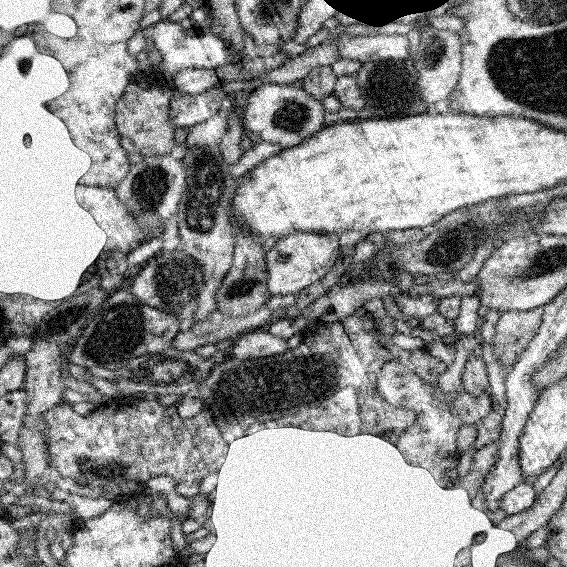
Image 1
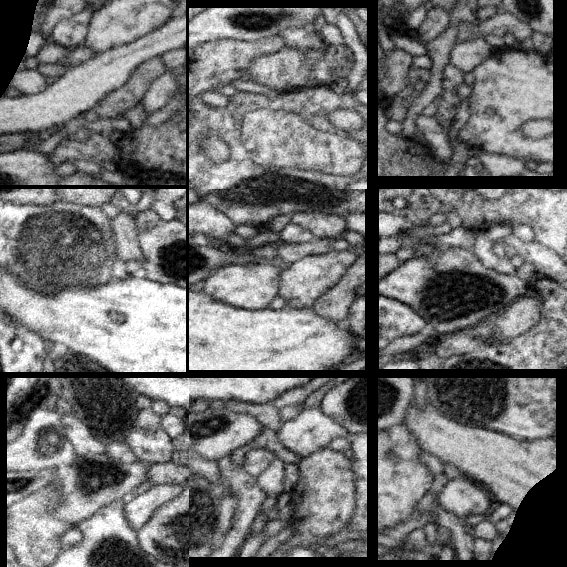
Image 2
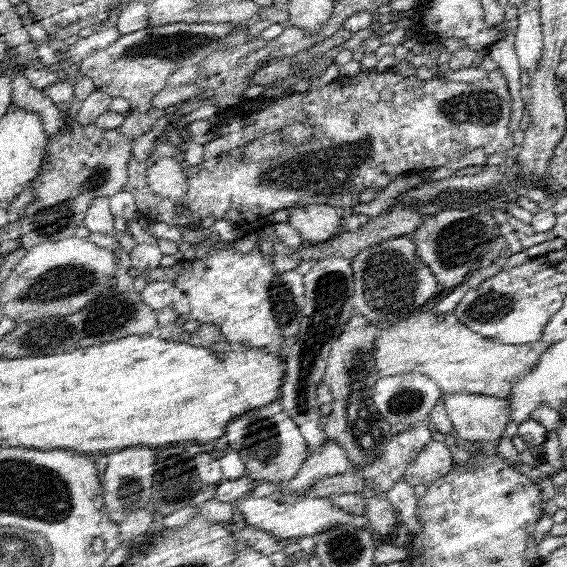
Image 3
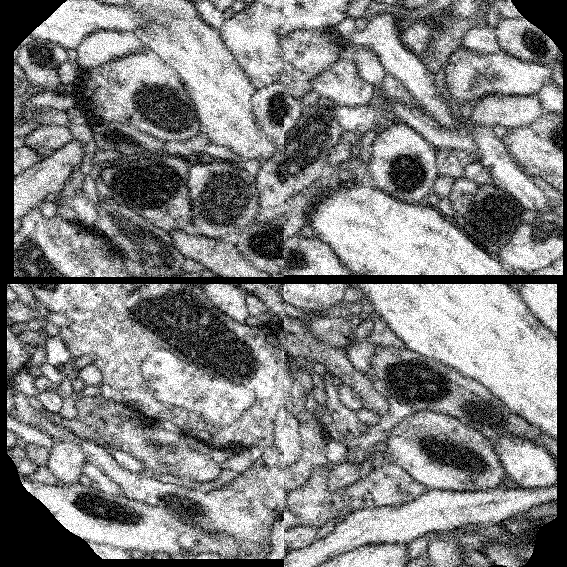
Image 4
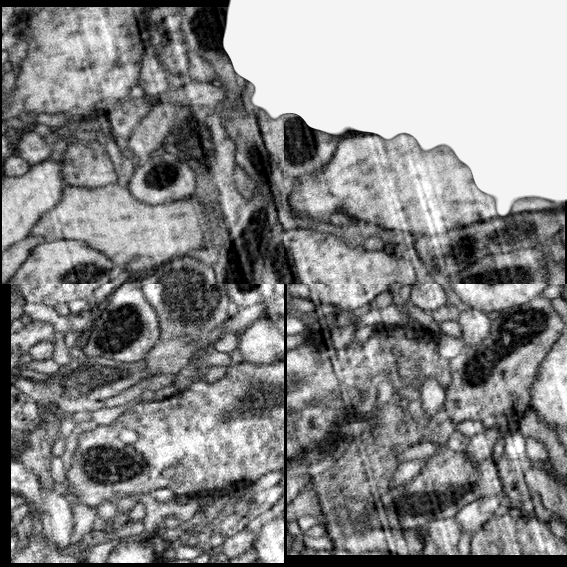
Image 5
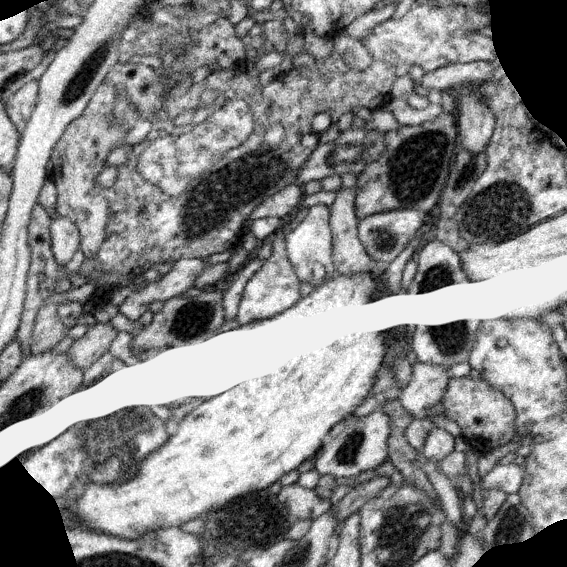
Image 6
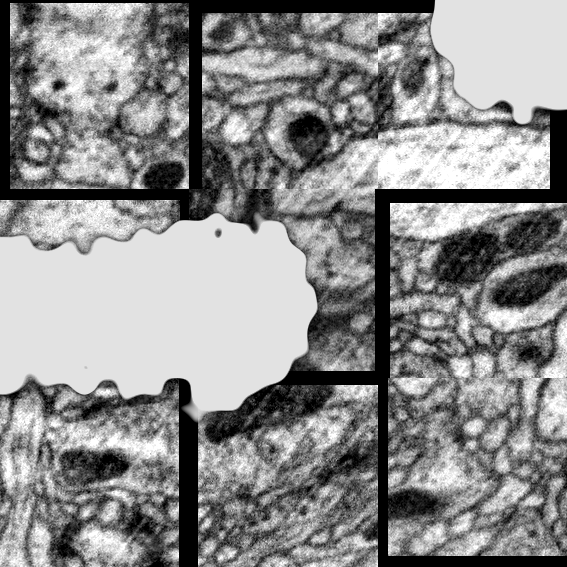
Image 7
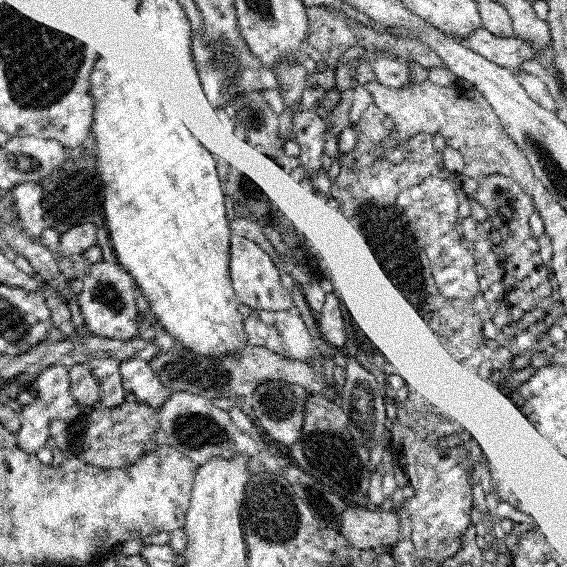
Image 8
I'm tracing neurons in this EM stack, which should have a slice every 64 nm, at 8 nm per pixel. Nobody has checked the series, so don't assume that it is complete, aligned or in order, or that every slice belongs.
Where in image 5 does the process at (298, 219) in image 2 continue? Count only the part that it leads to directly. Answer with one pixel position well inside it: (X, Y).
(262, 344)

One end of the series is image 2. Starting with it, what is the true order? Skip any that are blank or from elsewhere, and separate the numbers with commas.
2, 6, 8, 1, 4, 7, 3, 5

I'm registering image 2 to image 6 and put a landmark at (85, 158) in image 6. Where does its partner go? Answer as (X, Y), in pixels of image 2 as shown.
(219, 73)

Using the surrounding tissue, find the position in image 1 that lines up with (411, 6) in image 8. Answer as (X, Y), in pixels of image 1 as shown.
(539, 411)

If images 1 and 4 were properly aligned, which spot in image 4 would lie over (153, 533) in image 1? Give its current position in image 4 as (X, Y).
(18, 348)

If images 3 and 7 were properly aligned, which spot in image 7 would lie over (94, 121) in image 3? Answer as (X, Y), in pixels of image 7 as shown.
(489, 426)

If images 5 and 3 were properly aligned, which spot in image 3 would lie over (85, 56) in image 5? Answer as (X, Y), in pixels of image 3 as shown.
(474, 526)

